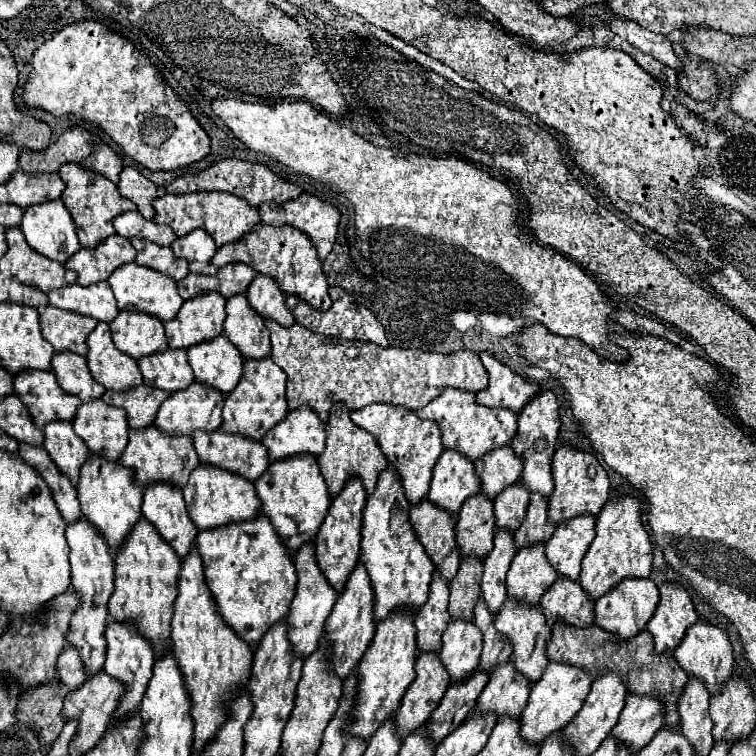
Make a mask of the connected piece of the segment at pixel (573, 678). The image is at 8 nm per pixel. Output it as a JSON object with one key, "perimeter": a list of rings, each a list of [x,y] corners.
{"perimeter":[[[550,661],[548,669],[544,671],[544,677],[540,677],[540,681],[536,681],[536,685],[532,685],[530,689],[528,705],[520,717],[522,737],[538,745],[550,733],[564,729],[582,707],[584,697],[590,693],[590,685],[592,685],[592,677],[588,677],[584,669],[576,669],[576,665],[556,665],[554,661]]]}

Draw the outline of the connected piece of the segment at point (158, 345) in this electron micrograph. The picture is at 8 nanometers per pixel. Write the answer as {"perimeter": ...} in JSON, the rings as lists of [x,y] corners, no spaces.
{"perimeter":[[[120,311],[110,323],[110,333],[114,345],[134,359],[168,349],[162,321],[148,317],[148,313]]]}

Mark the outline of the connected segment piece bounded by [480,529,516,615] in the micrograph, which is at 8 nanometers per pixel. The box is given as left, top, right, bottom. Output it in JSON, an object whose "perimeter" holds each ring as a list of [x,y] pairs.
{"perimeter":[[[500,533],[494,535],[494,549],[484,559],[484,575],[482,575],[482,595],[488,603],[488,609],[496,615],[502,601],[506,599],[506,573],[510,563],[516,555],[516,545],[512,541],[514,533]]]}

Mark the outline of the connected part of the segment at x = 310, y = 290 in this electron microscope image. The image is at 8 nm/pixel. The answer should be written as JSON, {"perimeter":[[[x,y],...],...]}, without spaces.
{"perimeter":[[[260,223],[256,225],[256,229],[252,229],[252,233],[246,233],[240,241],[222,245],[212,257],[212,263],[216,267],[224,267],[228,263],[238,263],[238,261],[254,267],[258,273],[274,277],[284,293],[294,293],[316,309],[327,311],[332,306],[330,296],[326,295],[328,283],[326,283],[322,263],[318,261],[318,251],[316,247],[312,247],[312,241],[308,239],[308,235],[298,231],[292,225],[272,227],[272,225]]]}

